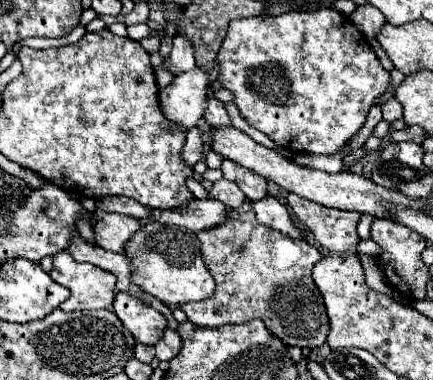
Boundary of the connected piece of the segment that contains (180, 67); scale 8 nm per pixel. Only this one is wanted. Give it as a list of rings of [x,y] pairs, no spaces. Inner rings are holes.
[[[176,35],[176,37],[172,39],[172,51],[170,51],[168,65],[170,65],[176,73],[188,71],[190,67],[196,65],[194,47],[192,47],[192,41],[190,41],[186,35]]]

